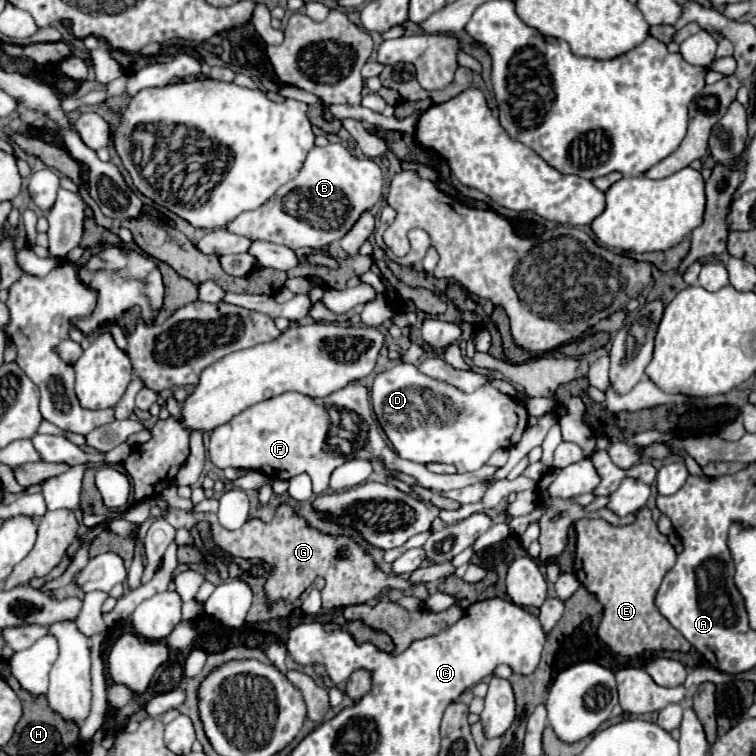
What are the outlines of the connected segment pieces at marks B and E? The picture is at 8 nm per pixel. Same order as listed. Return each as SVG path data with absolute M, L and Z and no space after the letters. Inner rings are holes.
M327 144L323 148L315 146L307 154L301 172L291 182L283 184L277 194L261 208L237 216L227 226L227 230L241 236L249 236L251 240L285 244L293 250L317 250L329 246L335 240L341 240L359 220L359 216L377 204L377 200L381 198L381 190L383 174L373 160L359 160L341 144ZM289 192L293 192L293 206L301 206L301 218L295 218L283 210L283 200Z
M643 506L635 514L635 522L629 526L611 526L605 520L579 520L575 522L575 530L577 530L575 576L587 588L587 592L593 592L593 596L603 606L603 620L597 630L599 640L607 644L615 654L627 656L627 658L639 656L647 650L689 652L691 644L657 612L657 606L655 606L657 588L661 586L663 576L675 564L675 548L669 544L667 536L663 536L657 530L657 524L651 518L651 510Z

